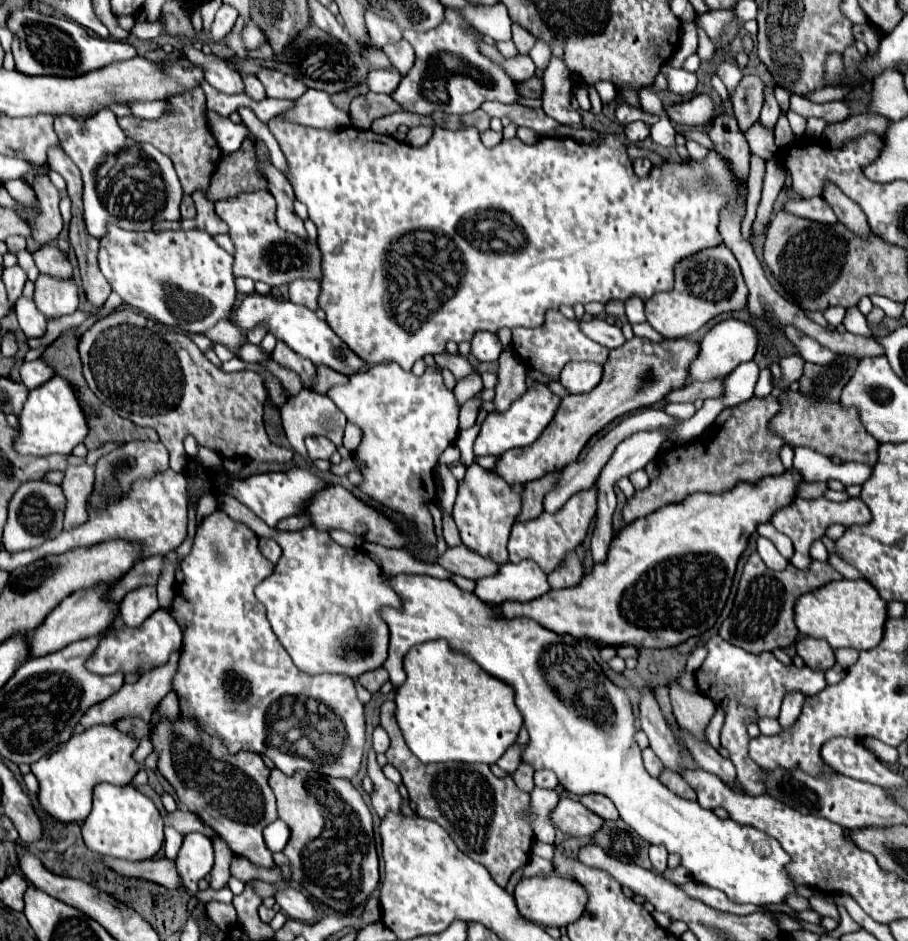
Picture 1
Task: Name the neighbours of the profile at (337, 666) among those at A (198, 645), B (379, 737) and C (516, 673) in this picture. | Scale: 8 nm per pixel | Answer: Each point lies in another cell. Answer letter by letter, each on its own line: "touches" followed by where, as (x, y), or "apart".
A: touches (282, 645)
B: apart
C: touches (385, 620)

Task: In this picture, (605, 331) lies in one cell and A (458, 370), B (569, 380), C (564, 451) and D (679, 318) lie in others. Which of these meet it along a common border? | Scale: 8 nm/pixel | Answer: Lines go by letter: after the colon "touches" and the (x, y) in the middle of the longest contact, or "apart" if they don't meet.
A: apart
B: apart
C: touches (618, 347)
D: apart

